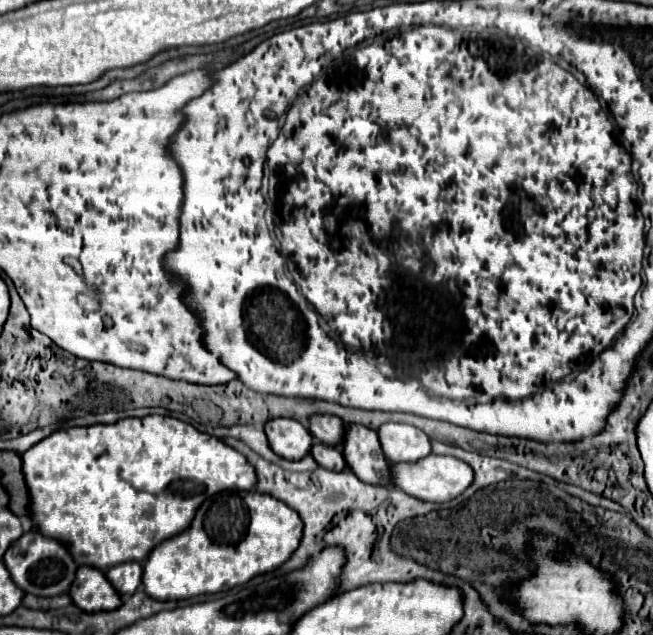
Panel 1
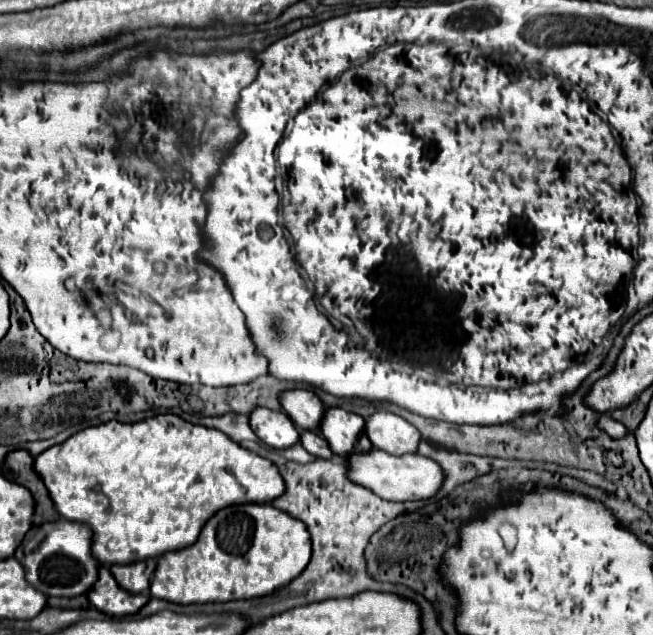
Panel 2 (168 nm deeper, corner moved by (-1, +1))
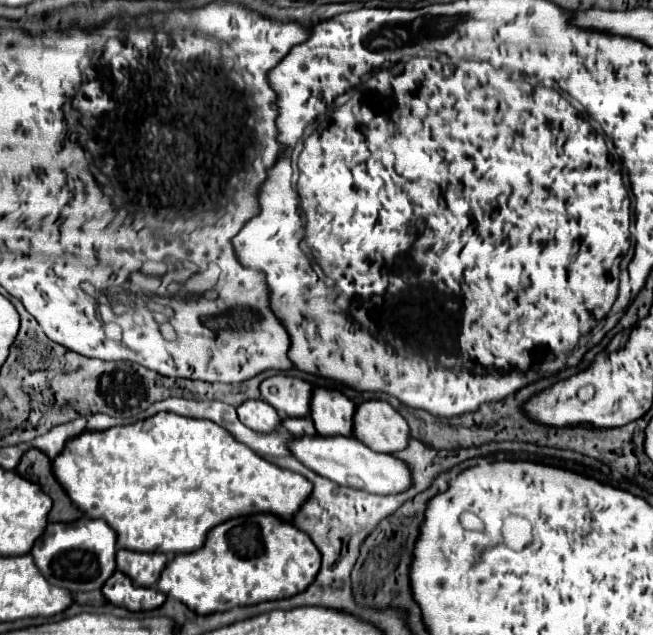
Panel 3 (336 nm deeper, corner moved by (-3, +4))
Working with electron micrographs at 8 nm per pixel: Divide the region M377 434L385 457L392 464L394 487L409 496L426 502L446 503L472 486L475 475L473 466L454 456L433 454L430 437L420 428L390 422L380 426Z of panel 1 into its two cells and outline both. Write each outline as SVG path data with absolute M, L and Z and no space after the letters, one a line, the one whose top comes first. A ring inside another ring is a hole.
M390 422L380 426L377 434L391 464L419 462L432 454L430 437L416 426Z
M430 454L419 462L392 464L394 487L399 488L409 496L426 502L443 503L454 500L472 486L474 482L473 466L454 456Z

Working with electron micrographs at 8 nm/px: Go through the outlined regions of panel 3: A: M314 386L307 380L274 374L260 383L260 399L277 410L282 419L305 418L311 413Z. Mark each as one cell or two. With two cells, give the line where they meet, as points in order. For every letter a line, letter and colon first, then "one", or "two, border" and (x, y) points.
A: one

